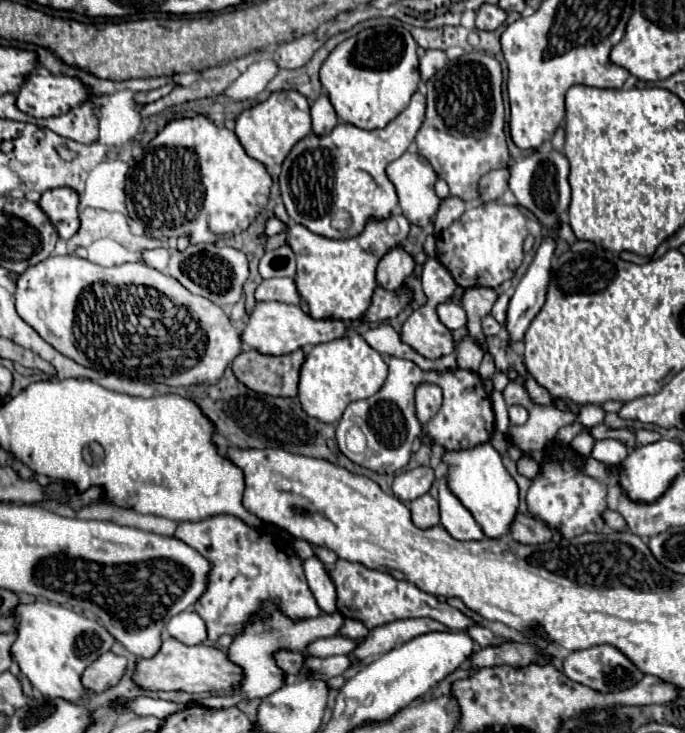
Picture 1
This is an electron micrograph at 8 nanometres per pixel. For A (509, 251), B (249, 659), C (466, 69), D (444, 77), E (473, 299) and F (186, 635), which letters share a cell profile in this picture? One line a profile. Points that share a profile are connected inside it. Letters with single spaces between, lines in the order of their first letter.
A
B
C D
E
F

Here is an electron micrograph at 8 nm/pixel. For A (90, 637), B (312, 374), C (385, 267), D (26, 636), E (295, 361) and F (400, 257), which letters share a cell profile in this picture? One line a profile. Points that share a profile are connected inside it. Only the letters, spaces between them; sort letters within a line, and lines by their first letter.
A D
B
C F
E

